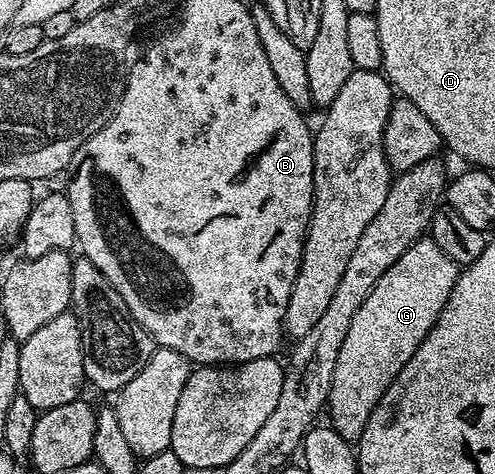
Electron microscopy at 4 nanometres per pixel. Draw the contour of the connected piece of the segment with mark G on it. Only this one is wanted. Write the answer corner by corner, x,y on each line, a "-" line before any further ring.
422,236
418,242
411,244
411,248
407,248
407,252
403,252
403,256
399,256
399,260
395,260
395,264
391,264
391,268
387,268
383,276
379,276
379,284
375,284
367,300
359,304
359,312
355,312
351,328
347,328
347,340
343,340
343,348
339,348
339,360
335,360
335,376
331,380
327,403
328,421
333,430
343,436
343,440
355,444
361,439
375,404
379,404
383,392
387,392
395,376
403,372
407,360
415,356
419,344
427,332
431,332
435,320
443,312
447,296
451,296
451,288
455,288
457,283
458,273
459,267
451,260
451,256
444,254
432,238

